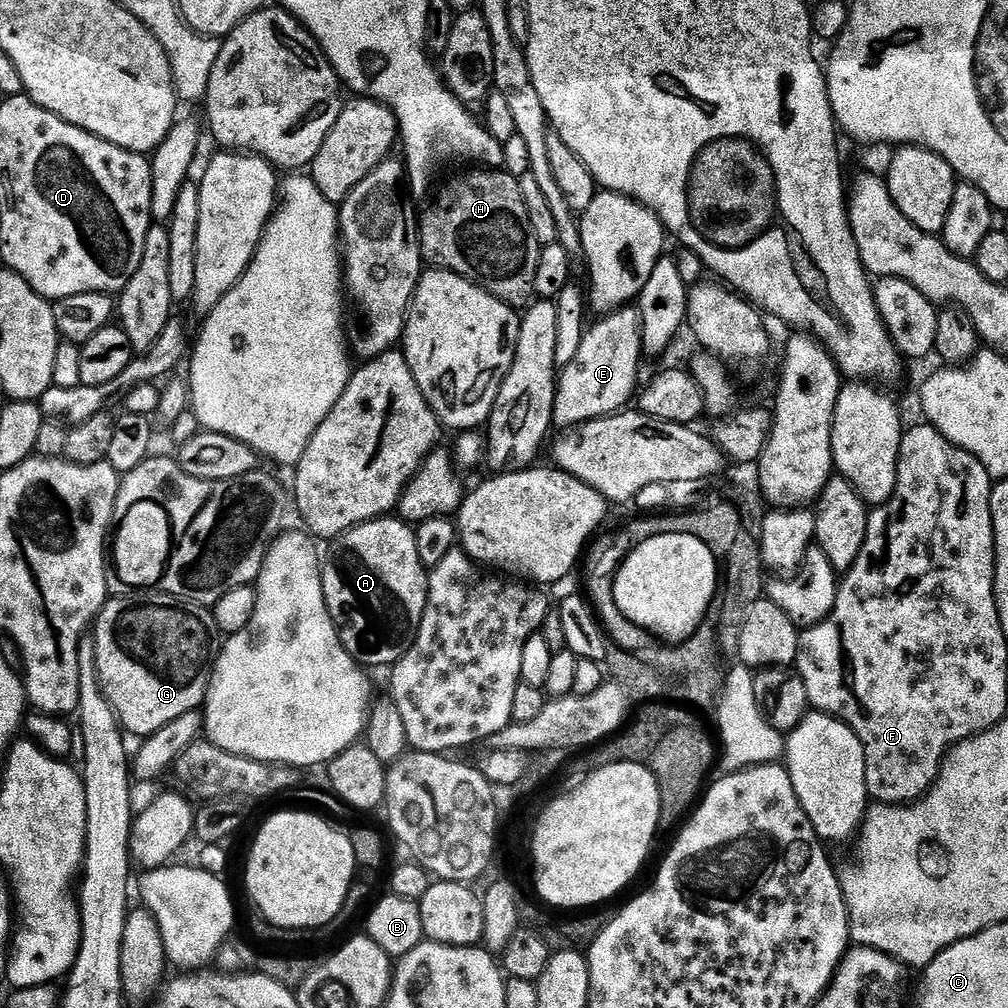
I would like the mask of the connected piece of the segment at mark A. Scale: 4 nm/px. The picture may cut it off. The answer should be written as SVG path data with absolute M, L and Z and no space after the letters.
M399 518L368 520L344 533L331 548L332 553L326 556L322 564L324 601L332 621L336 623L344 649L355 658L357 664L368 670L387 669L397 664L418 638L428 601L428 572L422 558L418 558L413 525L405 524Z

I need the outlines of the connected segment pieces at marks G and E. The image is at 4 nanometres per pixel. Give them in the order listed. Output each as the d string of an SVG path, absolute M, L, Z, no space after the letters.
M153 595L153 600L144 600L148 598L124 598L128 600L109 599L104 605L100 615L94 621L94 647L96 650L96 673L100 679L100 685L104 691L104 696L110 702L110 706L116 712L116 719L120 721L121 729L125 733L147 738L153 736L162 726L174 722L174 718L182 718L182 714L197 711L208 699L208 688L212 684L212 674L216 667L216 657L218 655L218 640L216 644L216 634L218 627L213 613L208 610L201 610L197 605L186 604L182 600L175 600L172 596Z
M628 306L623 310L613 310L596 325L585 331L578 347L576 358L558 374L556 382L556 397L554 398L553 425L557 429L575 428L577 424L585 424L603 416L611 416L629 407L628 399L635 397L638 392L636 379L640 376L640 360L644 356L644 339L642 338L640 313L635 307Z

